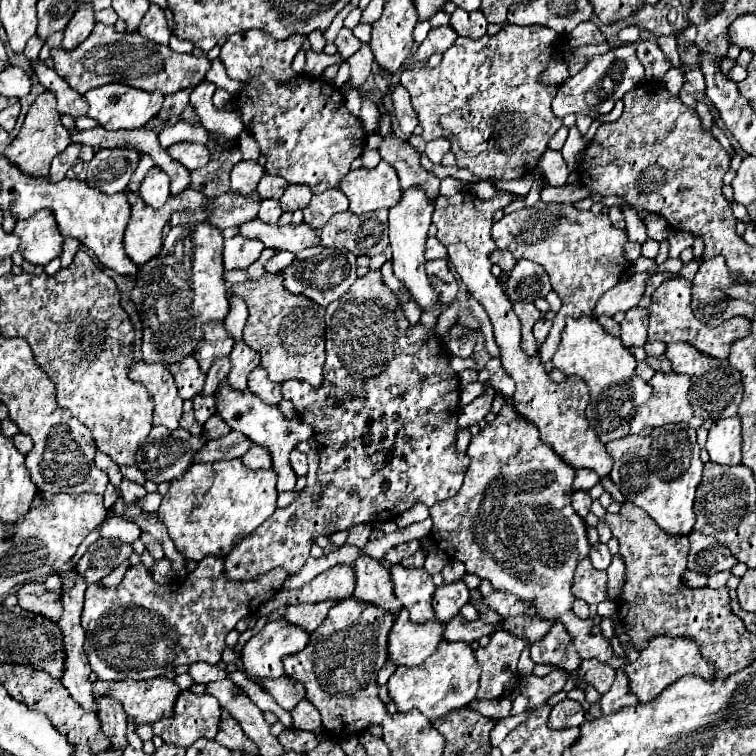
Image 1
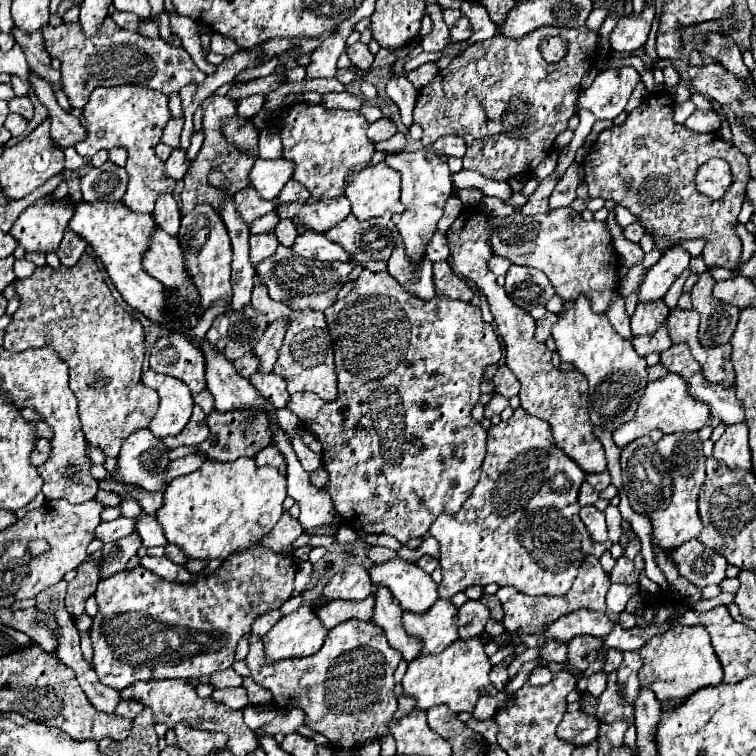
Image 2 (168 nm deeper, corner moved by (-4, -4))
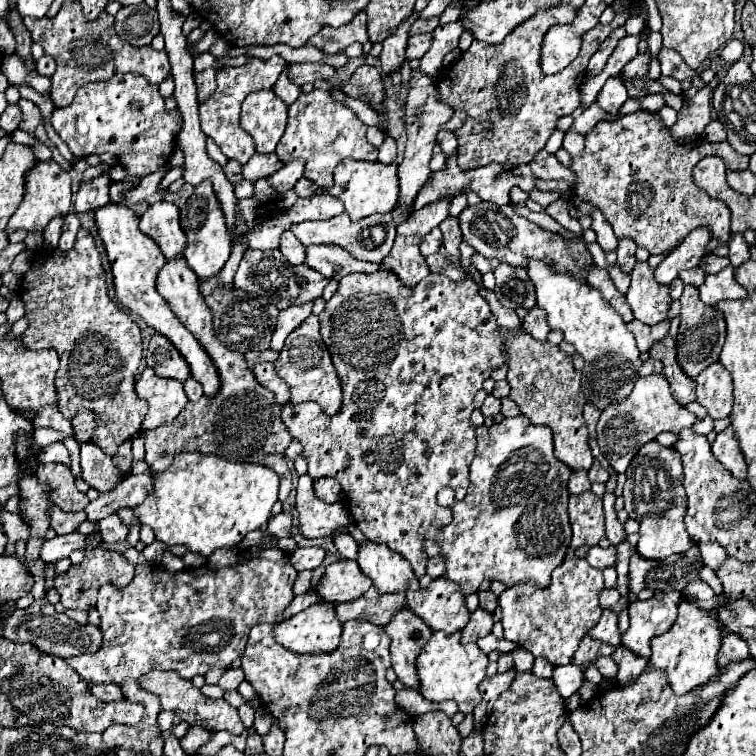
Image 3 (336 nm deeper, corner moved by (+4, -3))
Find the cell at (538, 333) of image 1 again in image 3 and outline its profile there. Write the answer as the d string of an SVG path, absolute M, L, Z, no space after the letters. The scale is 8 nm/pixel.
M534 307L526 313L526 317L522 319L522 325L526 329L526 333L530 333L534 339L546 339L550 333L550 327L546 323L546 313L540 307Z

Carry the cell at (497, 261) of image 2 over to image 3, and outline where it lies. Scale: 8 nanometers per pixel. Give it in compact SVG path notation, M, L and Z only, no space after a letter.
M474 253L472 255L472 265L484 275L484 273L488 273L488 271L494 271L496 267L498 267L498 261L496 259L486 259L486 257L482 257L480 253Z

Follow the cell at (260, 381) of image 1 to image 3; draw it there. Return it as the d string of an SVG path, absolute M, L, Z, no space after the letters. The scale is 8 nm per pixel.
M258 363L258 365L254 367L254 375L256 375L256 379L258 379L260 385L264 385L266 389L270 389L270 391L276 395L276 401L278 401L280 405L284 405L284 403L290 401L290 389L288 389L288 385L276 375L274 363Z

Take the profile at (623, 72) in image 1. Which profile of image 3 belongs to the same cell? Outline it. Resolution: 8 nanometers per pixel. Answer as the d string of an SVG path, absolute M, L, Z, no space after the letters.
M610 77L604 85L604 89L600 91L596 103L608 111L610 115L616 115L620 111L620 107L626 103L628 93L626 93L626 85L620 77Z

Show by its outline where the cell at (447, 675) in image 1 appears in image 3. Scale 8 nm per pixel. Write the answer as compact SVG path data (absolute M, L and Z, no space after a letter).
M460 631L452 635L434 633L418 657L418 677L422 687L420 693L424 699L434 703L454 699L462 713L472 713L474 707L480 703L478 685L486 677L486 667L488 667L488 655L476 643L462 645Z

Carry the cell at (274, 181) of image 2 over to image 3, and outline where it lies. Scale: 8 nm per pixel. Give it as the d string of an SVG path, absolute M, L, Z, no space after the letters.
M296 159L296 161L292 161L292 163L286 163L278 173L270 175L268 181L272 183L272 187L274 187L278 193L284 193L284 191L292 189L302 175L304 175L304 161Z

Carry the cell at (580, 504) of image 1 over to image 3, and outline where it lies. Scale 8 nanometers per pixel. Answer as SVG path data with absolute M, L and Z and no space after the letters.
M572 471L570 479L568 479L568 491L572 495L580 495L584 491L590 491L590 481L588 481L588 473L586 471Z

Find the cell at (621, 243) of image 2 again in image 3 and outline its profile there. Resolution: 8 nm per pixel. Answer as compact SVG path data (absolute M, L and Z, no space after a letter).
M636 263L632 271L632 285L626 293L634 317L646 325L656 325L668 317L670 287L654 281L654 269L648 263Z

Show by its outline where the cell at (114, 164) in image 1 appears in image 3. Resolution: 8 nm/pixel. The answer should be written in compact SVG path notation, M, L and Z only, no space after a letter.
M100 175L100 177L92 179L90 183L82 183L78 193L76 193L74 211L76 213L86 213L86 211L94 211L98 207L108 205L110 203L110 197L108 197L110 181L112 179L108 175Z

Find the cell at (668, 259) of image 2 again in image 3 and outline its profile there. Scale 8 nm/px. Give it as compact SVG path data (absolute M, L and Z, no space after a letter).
M696 229L692 231L680 247L676 247L656 269L656 281L662 285L670 285L680 271L684 269L694 269L700 265L702 257L706 255L706 245L710 243L712 233L710 229Z

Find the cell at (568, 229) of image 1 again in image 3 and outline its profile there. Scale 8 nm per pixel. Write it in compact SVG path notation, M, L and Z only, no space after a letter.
M478 203L478 205L468 205L460 217L460 231L462 239L474 247L480 255L486 259L498 259L506 261L514 267L526 267L526 259L552 259L556 269L562 273L570 273L572 277L584 279L588 267L592 265L592 255L588 253L582 237L576 237L574 241L568 237L554 235L550 231L540 229L536 223L520 217L512 205L492 205L492 203Z

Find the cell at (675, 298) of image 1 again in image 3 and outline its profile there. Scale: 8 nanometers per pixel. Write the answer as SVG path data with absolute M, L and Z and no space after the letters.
M718 361L696 379L696 397L712 419L724 419L732 413L732 377Z

